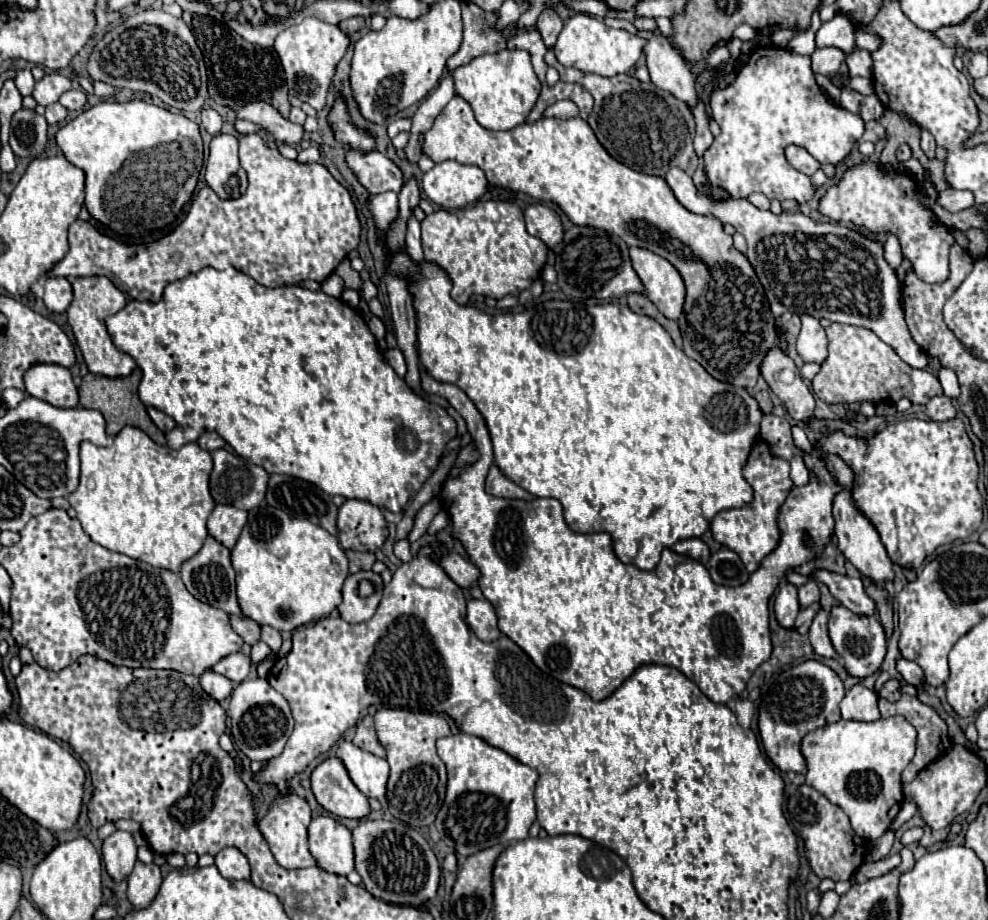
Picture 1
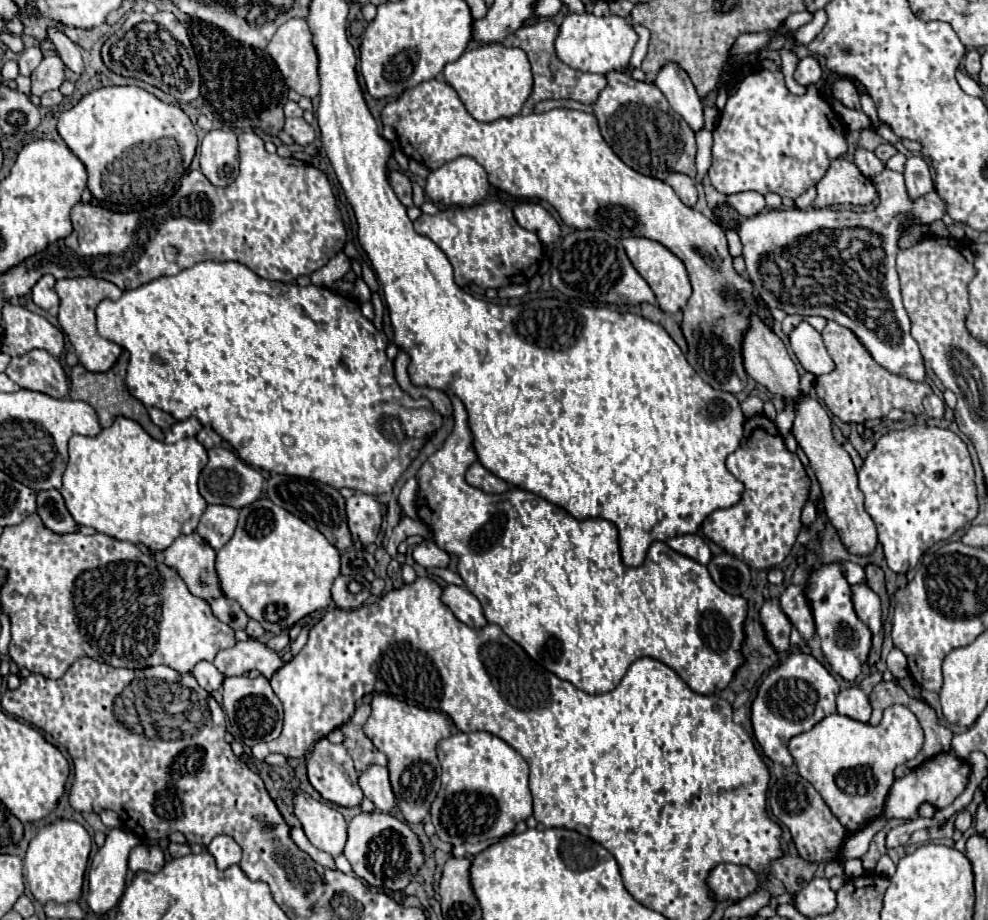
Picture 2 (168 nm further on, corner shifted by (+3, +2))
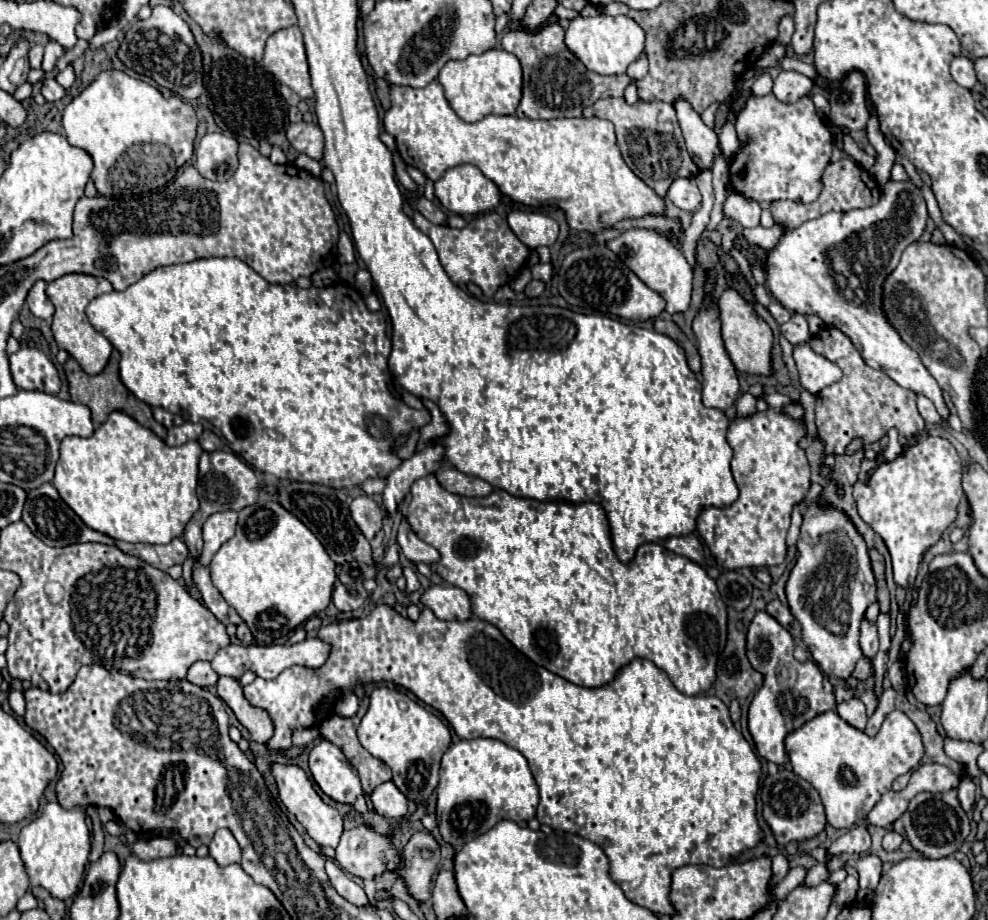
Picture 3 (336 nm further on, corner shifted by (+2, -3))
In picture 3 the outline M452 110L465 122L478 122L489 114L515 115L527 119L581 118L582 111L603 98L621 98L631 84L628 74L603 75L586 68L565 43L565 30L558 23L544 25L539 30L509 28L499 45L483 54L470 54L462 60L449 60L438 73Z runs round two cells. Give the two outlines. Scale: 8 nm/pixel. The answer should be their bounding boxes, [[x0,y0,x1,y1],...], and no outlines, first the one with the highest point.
[[499,23,631,119],[438,45,521,122]]

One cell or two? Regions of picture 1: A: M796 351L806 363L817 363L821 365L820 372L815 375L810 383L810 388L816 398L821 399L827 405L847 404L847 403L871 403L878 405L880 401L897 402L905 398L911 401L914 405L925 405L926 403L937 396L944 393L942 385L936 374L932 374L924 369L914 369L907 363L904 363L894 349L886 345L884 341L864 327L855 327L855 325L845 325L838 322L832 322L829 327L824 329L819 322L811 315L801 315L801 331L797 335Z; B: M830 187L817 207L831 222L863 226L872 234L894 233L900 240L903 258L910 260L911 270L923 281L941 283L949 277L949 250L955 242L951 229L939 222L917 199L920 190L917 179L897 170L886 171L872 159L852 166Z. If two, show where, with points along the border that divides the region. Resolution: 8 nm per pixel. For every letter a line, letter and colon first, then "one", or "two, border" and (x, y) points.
A: two, border (825, 329), (827, 356), (821, 363), (821, 366)
B: one

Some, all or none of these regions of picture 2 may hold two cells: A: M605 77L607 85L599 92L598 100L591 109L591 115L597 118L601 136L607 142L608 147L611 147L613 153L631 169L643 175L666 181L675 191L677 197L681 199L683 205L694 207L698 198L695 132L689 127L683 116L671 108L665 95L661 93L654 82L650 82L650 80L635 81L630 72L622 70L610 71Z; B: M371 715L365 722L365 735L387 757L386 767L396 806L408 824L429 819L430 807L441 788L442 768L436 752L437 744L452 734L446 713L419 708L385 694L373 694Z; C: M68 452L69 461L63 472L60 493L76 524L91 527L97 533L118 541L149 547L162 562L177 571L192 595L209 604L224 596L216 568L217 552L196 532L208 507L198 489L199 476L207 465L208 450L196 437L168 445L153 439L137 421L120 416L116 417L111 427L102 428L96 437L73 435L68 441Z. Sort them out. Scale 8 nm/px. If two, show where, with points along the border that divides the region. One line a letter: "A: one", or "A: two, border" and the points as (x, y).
A: two, border (666, 180), (666, 177), (673, 171), (687, 174), (695, 180)
B: one
C: two, border (195, 532), (181, 534), (160, 556)

